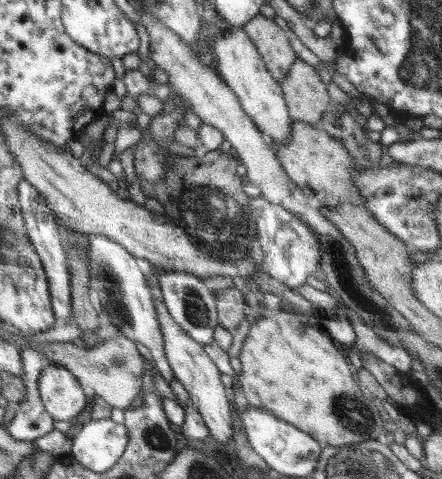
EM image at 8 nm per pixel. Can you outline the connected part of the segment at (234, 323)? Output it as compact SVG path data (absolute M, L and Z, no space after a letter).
M234 287L216 294L216 308L219 324L232 332L237 329L247 312L243 293Z

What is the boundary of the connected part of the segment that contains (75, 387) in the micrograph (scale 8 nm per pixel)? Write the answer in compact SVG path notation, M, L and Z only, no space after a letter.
M47 363L38 379L38 392L44 408L56 420L69 421L88 405L78 379L62 365Z

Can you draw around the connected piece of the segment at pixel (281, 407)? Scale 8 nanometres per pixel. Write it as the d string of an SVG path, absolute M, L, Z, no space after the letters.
M279 311L278 313L260 316L252 322L239 356L242 370L239 373L239 388L249 406L272 410L272 414L280 414L286 422L300 426L300 430L308 430L312 438L317 439L323 448L329 446L344 446L376 440L386 422L380 416L380 410L374 402L362 396L354 378L350 376L348 362L344 354L334 348L328 336L320 334L318 329L310 324L302 324L296 320L293 312Z

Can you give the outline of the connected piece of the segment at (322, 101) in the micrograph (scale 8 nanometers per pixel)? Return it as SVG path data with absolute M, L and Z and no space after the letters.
M300 59L291 66L286 79L279 82L288 103L290 118L296 122L317 124L330 98L326 94L326 84L322 92L322 82L316 70Z

